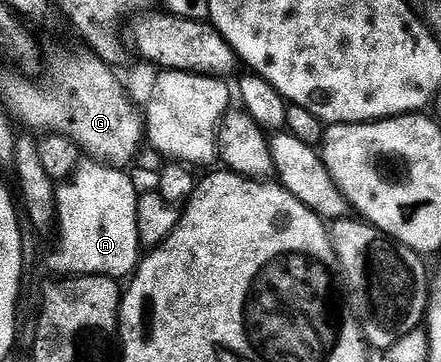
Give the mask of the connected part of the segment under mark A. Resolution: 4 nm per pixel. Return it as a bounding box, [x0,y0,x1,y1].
[48,159,142,278]

